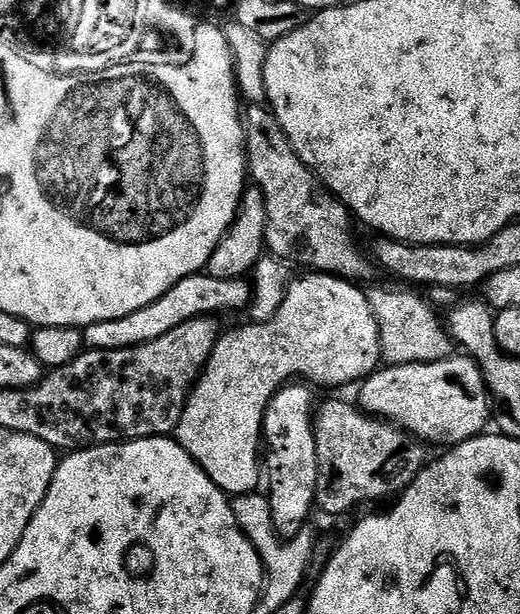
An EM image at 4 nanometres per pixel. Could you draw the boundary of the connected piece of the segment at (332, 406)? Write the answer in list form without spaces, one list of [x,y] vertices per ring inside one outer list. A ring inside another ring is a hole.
[[[330,399],[323,407],[321,404],[317,408],[312,419],[318,462],[316,507],[319,512],[327,511],[330,515],[342,515],[361,503],[374,503],[377,499],[388,498],[389,495],[401,495],[428,462],[428,447],[421,439],[414,438],[407,431],[387,423],[384,419],[376,419],[373,415],[366,414],[361,407],[350,403],[345,403],[342,399]]]

